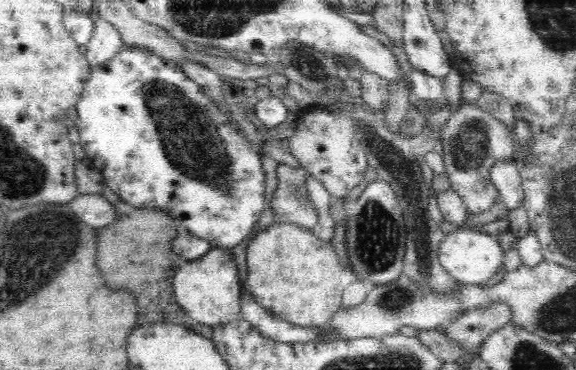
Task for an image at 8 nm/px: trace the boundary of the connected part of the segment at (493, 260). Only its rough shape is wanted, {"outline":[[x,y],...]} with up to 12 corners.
{"outline":[[459,227],[439,243],[441,267],[481,285],[503,266],[488,233]]}

